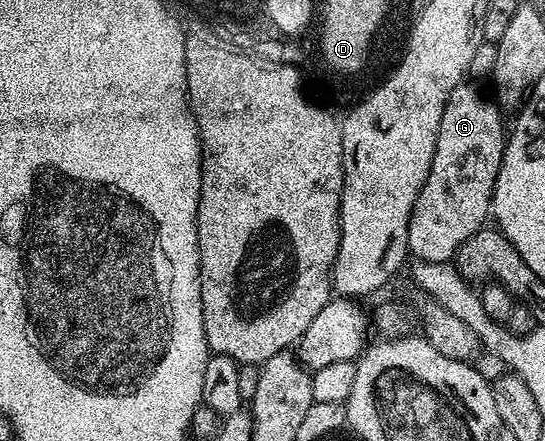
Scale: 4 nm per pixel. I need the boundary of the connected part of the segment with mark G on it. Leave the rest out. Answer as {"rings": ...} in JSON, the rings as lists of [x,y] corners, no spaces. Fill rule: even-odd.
{"rings":[[[470,82],[460,83],[457,89],[453,89],[449,101],[445,101],[445,113],[441,113],[437,145],[433,149],[433,165],[411,210],[407,249],[419,261],[446,263],[454,260],[461,245],[465,245],[465,241],[469,241],[469,237],[473,237],[478,231],[484,230],[486,223],[483,222],[492,214],[491,197],[495,194],[495,179],[503,168],[504,112],[490,94],[487,96],[485,92],[478,91]]]}

